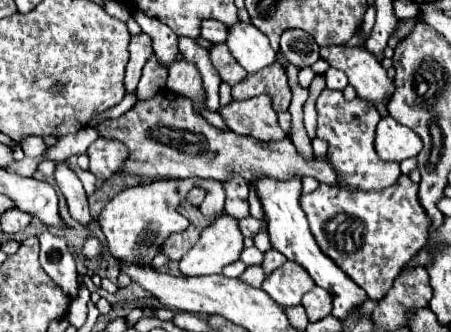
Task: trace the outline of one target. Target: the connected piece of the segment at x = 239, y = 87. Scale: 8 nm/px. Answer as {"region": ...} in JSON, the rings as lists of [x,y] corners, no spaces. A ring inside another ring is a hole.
{"region":[[[279,62],[247,74],[239,84],[233,86],[233,100],[247,100],[257,94],[269,94],[275,112],[285,112],[291,102],[291,88],[287,84],[287,72]]]}

